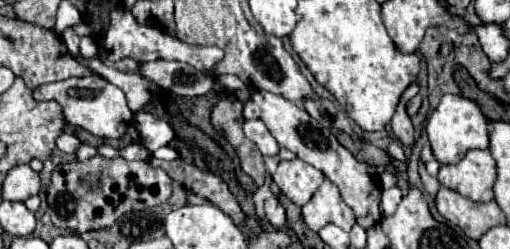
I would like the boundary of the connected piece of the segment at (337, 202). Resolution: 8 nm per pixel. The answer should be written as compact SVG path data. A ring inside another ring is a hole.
M328 178L310 198L310 202L306 206L302 206L302 218L308 224L308 228L314 232L324 228L326 224L336 224L342 230L350 232L350 228L356 224L354 212L340 198L338 186L332 184Z

